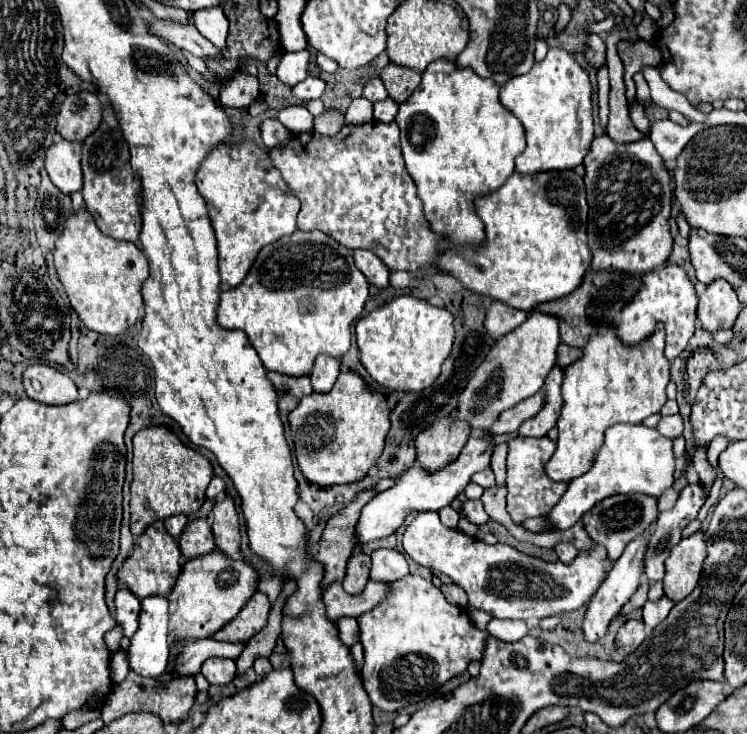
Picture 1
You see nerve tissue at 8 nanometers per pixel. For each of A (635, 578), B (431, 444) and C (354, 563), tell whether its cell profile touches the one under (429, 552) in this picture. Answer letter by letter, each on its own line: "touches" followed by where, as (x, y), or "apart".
A: touches (598, 585)
B: apart
C: apart

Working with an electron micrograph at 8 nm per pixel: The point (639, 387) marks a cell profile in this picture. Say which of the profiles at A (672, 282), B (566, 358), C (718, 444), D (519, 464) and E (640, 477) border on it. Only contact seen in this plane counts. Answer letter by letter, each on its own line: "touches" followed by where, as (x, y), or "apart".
A: touches (646, 338)
B: touches (577, 360)
C: apart
D: touches (546, 473)
E: touches (601, 446)

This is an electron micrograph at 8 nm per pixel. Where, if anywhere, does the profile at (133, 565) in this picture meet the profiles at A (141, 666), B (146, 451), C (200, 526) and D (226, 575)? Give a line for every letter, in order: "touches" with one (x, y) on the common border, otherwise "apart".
A: touches (154, 594)
B: touches (148, 527)
C: touches (180, 550)
D: touches (175, 580)

